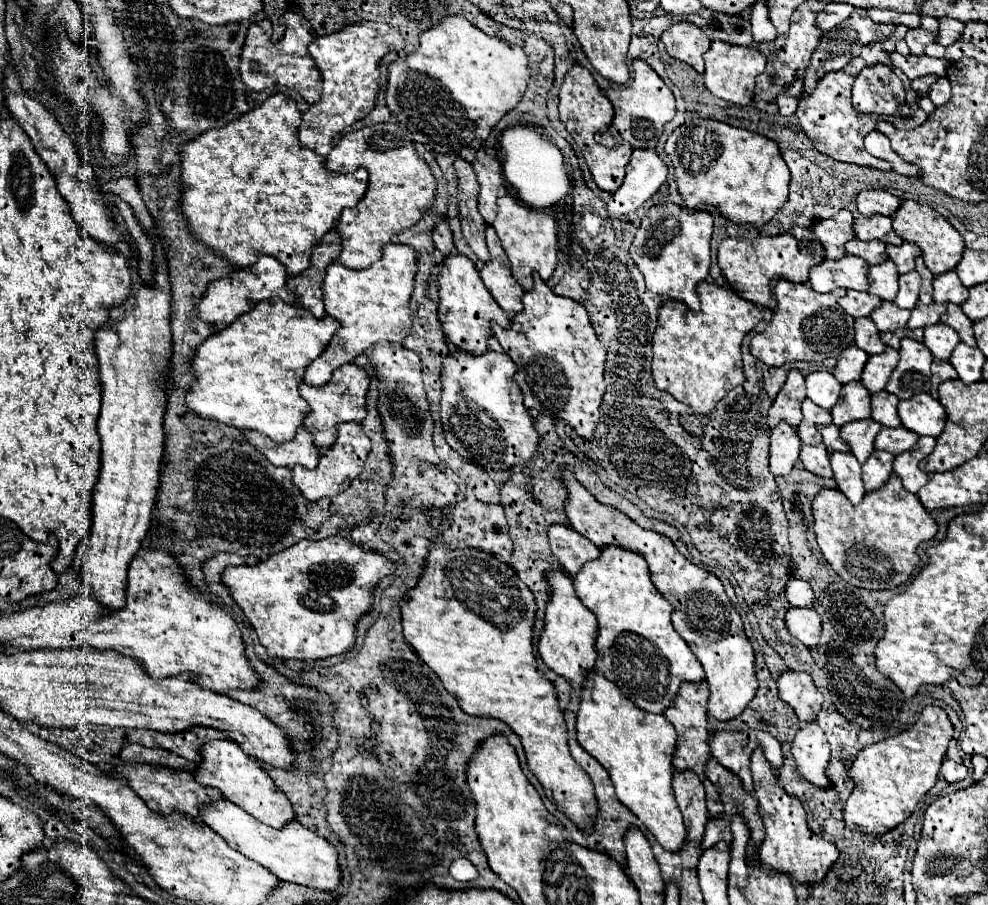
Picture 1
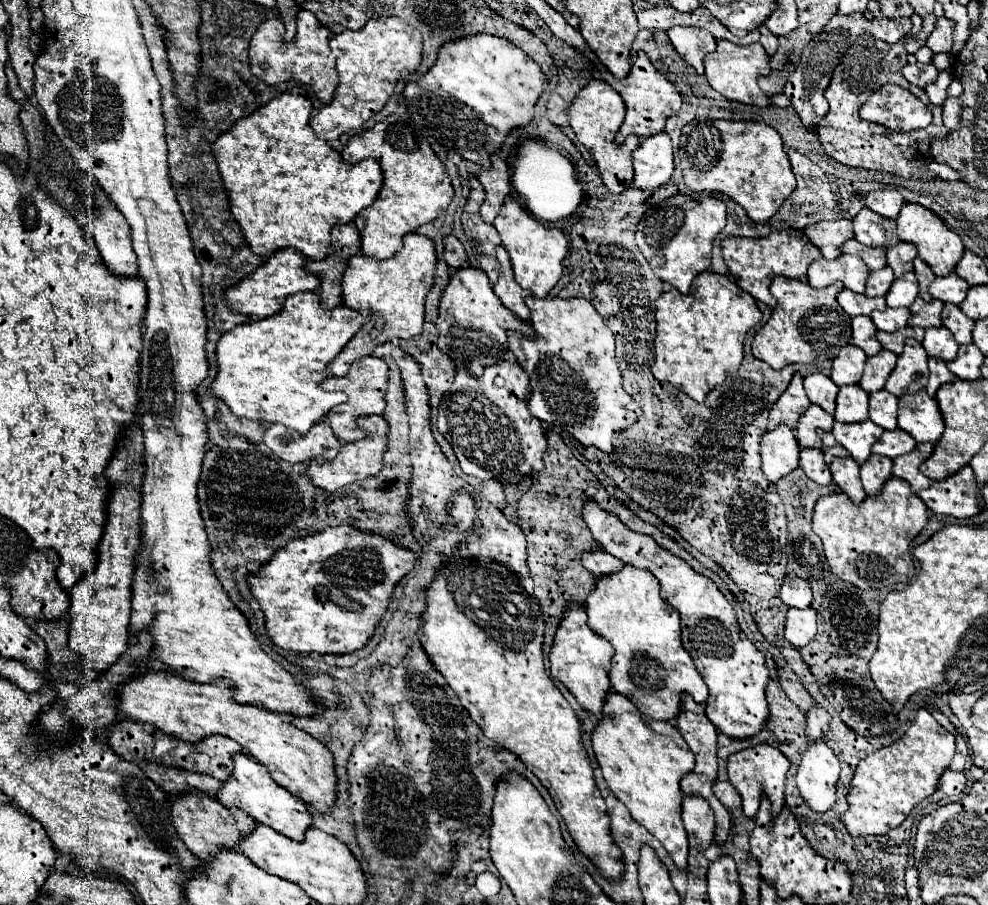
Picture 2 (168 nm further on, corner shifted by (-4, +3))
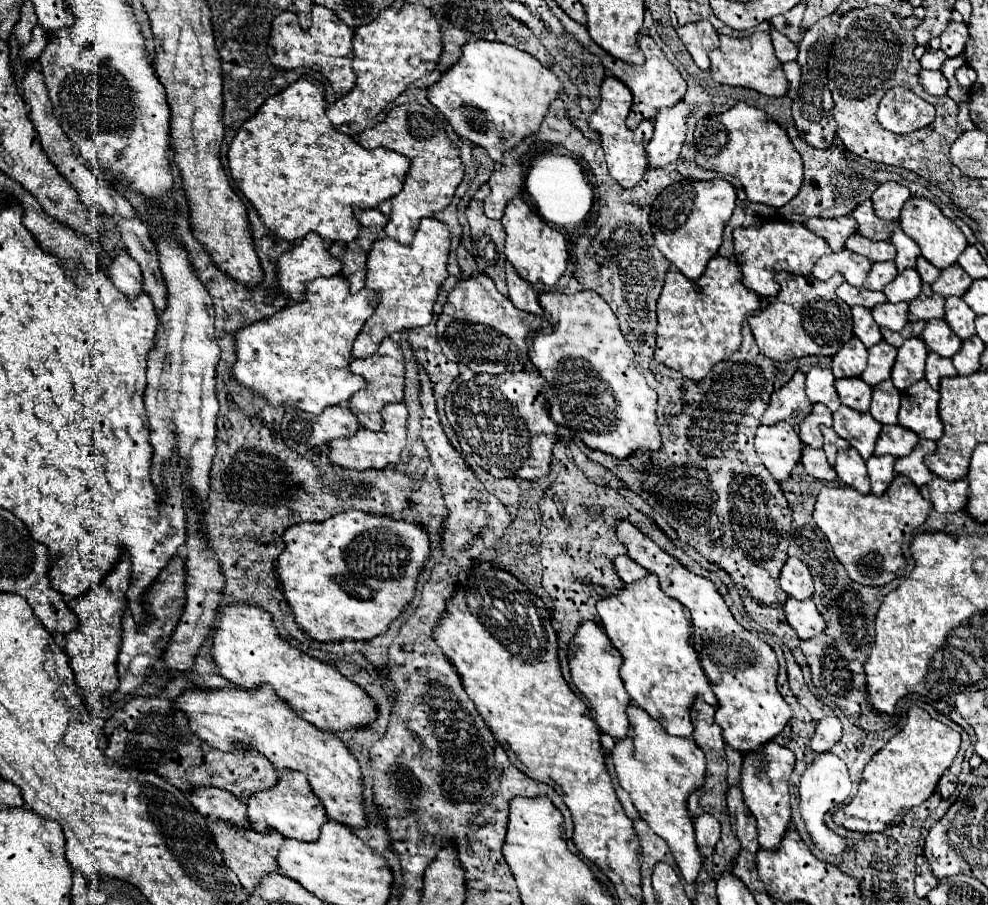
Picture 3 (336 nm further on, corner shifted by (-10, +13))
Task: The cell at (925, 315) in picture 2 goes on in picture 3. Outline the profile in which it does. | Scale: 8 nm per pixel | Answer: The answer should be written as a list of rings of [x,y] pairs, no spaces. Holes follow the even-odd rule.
[[[932,294],[932,296],[916,296],[910,302],[910,322],[916,320],[934,320],[934,318],[944,318],[944,298],[940,294]]]

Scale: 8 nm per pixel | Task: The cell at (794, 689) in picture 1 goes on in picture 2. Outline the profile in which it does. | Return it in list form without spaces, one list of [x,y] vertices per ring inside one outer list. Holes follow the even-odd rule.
[[[814,708],[806,714],[808,724],[806,724],[806,738],[808,744],[812,744],[812,740],[822,740],[828,734],[828,726],[830,726],[830,714],[824,708]]]

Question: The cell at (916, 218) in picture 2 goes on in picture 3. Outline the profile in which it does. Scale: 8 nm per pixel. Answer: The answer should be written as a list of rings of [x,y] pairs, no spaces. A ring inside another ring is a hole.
[[[912,196],[912,198],[906,200],[906,204],[902,208],[902,214],[900,214],[900,228],[920,246],[922,256],[940,270],[956,264],[958,256],[968,246],[968,242],[966,242],[964,234],[960,232],[960,228],[950,218],[946,218],[934,202],[926,200],[926,198]]]

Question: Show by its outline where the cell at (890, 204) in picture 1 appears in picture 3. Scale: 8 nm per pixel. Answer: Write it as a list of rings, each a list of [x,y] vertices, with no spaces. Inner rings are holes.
[[[886,182],[872,194],[872,202],[874,208],[878,208],[878,216],[890,220],[900,218],[900,210],[908,198],[910,190],[898,182]]]

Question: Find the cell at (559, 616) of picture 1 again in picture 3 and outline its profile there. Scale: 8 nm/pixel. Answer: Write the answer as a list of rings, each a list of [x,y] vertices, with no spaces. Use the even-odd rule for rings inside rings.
[[[582,622],[578,632],[572,638],[572,646],[568,650],[568,666],[572,674],[574,686],[588,698],[592,708],[596,710],[596,724],[600,730],[608,732],[614,740],[620,740],[628,734],[628,716],[626,706],[630,704],[630,696],[622,686],[622,678],[618,674],[622,666],[622,656],[614,650],[612,642],[606,638],[604,630],[596,626],[596,622]]]

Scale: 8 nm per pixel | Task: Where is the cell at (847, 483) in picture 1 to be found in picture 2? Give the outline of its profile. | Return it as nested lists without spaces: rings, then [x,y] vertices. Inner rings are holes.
[[[834,458],[830,464],[830,472],[834,478],[834,484],[840,486],[842,492],[848,494],[848,498],[856,504],[860,504],[866,498],[866,492],[860,482],[860,466],[856,460],[848,458]]]

